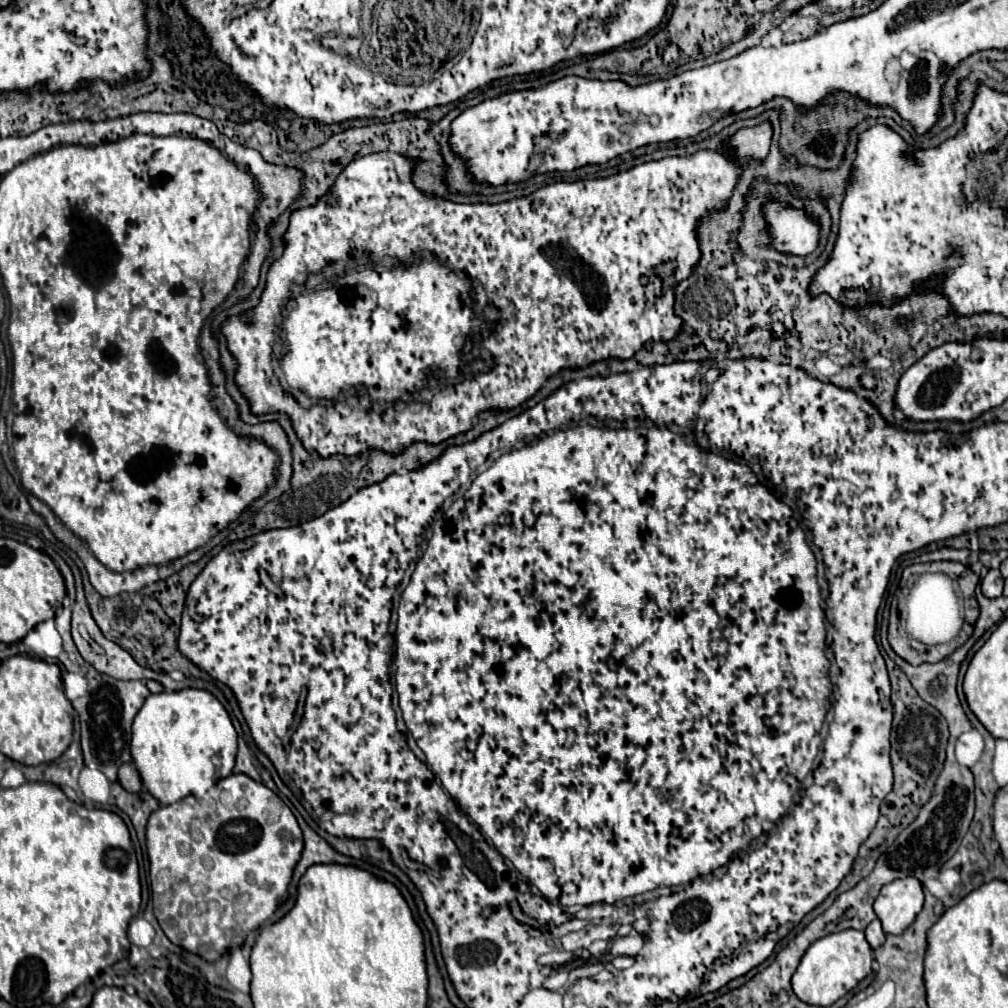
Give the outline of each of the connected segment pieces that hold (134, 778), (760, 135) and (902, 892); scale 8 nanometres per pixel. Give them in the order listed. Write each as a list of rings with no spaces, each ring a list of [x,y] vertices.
[[[122,764],[118,770],[118,778],[120,778],[120,784],[128,792],[140,792],[142,790],[142,778],[132,764]]]
[[[760,124],[756,128],[742,128],[734,134],[732,146],[740,158],[764,158],[768,154],[772,128],[770,124]]]
[[[908,876],[886,884],[876,902],[874,912],[886,934],[902,934],[918,916],[924,904],[924,892],[918,878]]]

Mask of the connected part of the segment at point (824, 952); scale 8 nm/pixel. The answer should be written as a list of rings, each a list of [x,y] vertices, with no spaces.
[[[842,930],[838,934],[828,934],[816,940],[800,960],[792,976],[792,988],[796,996],[812,1006],[832,1006],[844,994],[848,994],[860,980],[872,972],[874,950],[860,930]]]

